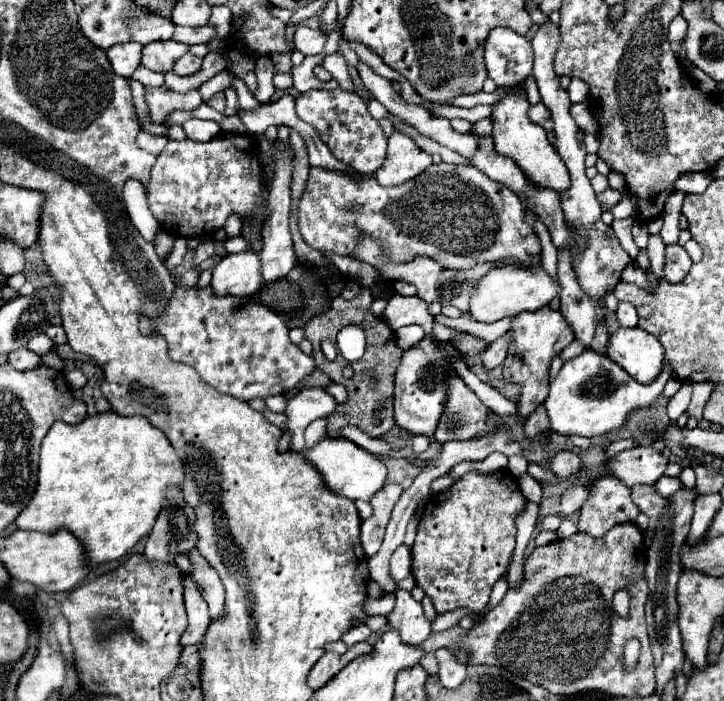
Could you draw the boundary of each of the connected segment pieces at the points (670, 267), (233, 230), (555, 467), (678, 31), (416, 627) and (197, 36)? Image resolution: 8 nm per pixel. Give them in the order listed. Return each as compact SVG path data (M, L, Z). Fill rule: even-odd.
M666 246L666 266L664 274L668 282L682 282L692 266L692 260L684 246Z
M232 214L228 216L226 224L224 224L224 230L228 234L228 238L234 238L234 236L240 236L240 228L242 228L242 218L238 214Z
M562 450L550 458L550 468L558 478L570 478L570 476L580 474L582 460L578 454L574 454L570 450Z
M676 16L674 22L670 24L670 46L672 46L674 54L676 54L676 58L680 58L680 44L684 40L684 36L686 36L686 30L688 30L686 20L682 16Z
M396 590L396 606L388 614L388 624L400 632L404 644L418 646L430 636L430 622L424 618L422 604L406 590Z
M206 24L206 26L200 26L200 28L176 26L172 40L184 42L184 44L204 44L204 42L210 42L214 38L214 34L216 34L216 28L212 24Z

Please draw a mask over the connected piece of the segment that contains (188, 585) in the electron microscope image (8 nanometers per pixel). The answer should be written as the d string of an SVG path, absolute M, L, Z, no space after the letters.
M184 578L184 602L188 612L188 628L182 634L180 644L182 646L198 644L206 634L206 628L210 624L210 614L208 614L208 604L202 598L202 592L190 578Z

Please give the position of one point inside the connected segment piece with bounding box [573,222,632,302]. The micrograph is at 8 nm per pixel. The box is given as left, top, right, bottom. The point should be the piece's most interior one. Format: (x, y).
(599, 267)

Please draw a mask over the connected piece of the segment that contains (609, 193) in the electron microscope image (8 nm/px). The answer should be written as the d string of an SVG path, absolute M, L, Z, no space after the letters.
M606 188L604 192L598 194L598 202L600 202L602 210L610 210L618 200L620 200L620 192L612 190L612 188Z

